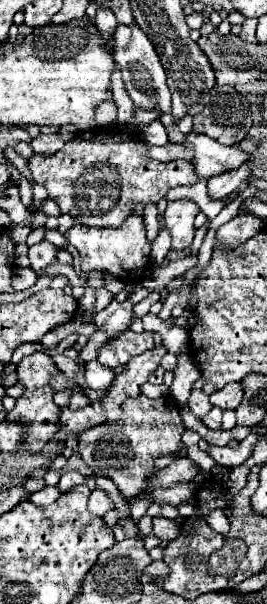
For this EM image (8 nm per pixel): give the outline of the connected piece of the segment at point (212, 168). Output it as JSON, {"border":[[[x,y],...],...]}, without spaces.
{"border":[[[193,132],[187,134],[187,142],[183,144],[183,148],[193,148],[195,172],[203,180],[225,174],[251,160],[251,154],[239,150],[237,146],[223,146],[209,136]]]}

